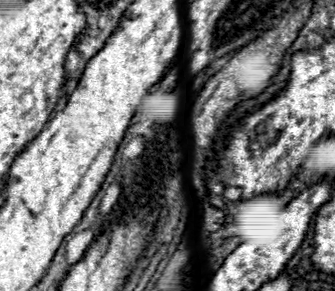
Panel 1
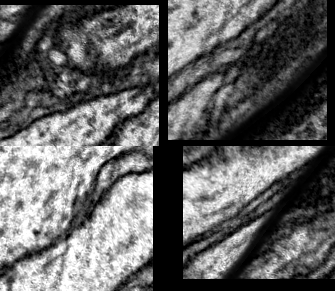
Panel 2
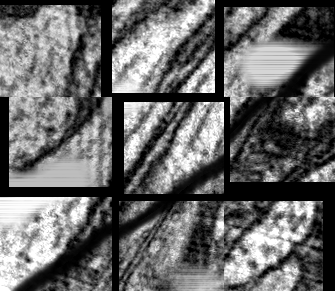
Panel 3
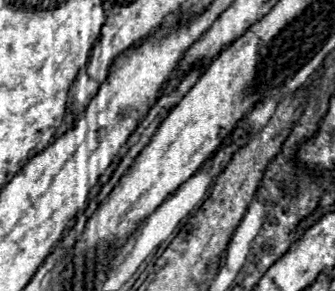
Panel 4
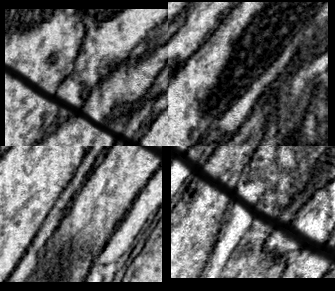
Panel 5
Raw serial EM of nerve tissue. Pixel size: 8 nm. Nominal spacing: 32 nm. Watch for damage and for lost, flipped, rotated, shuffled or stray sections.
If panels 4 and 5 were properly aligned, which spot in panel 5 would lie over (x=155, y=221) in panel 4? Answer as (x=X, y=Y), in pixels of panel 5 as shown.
(x=151, y=186)

